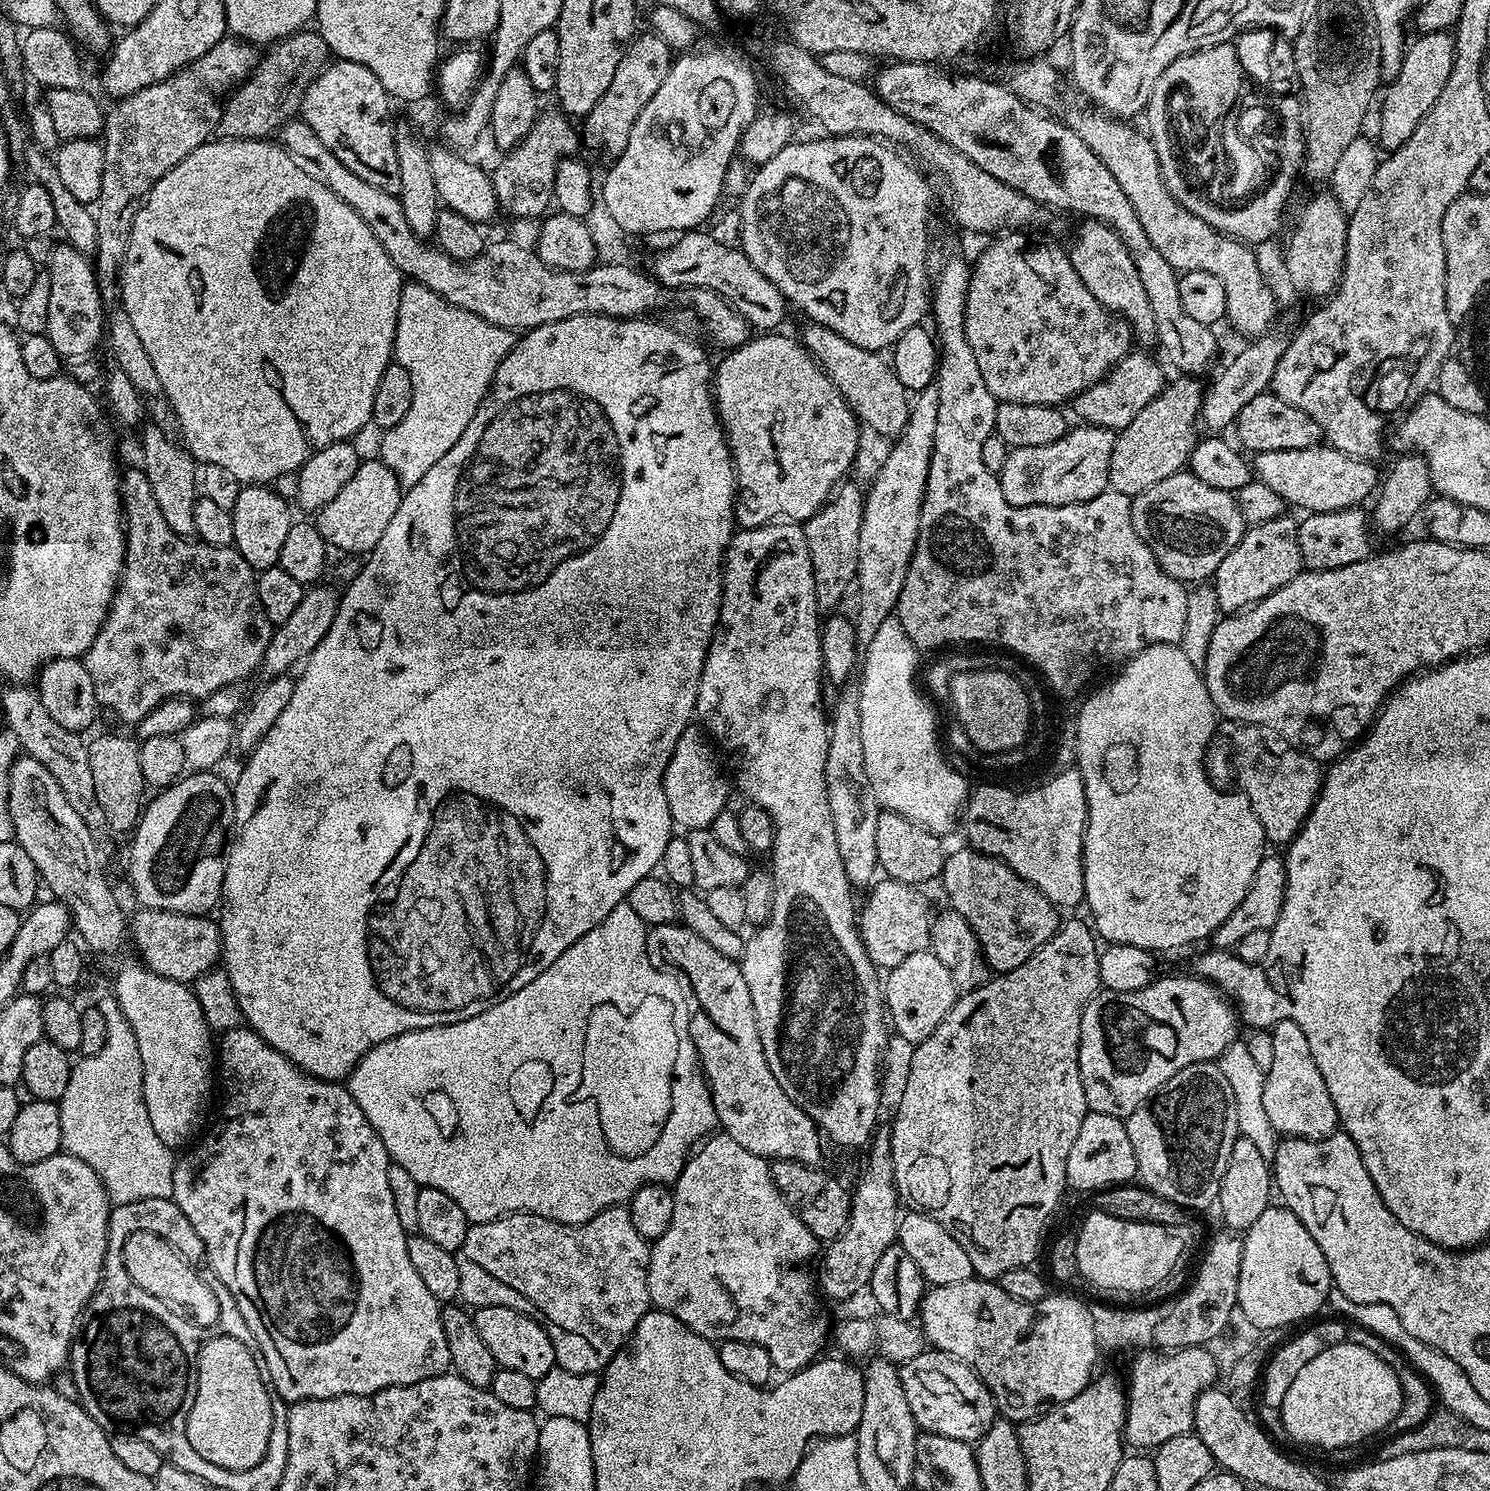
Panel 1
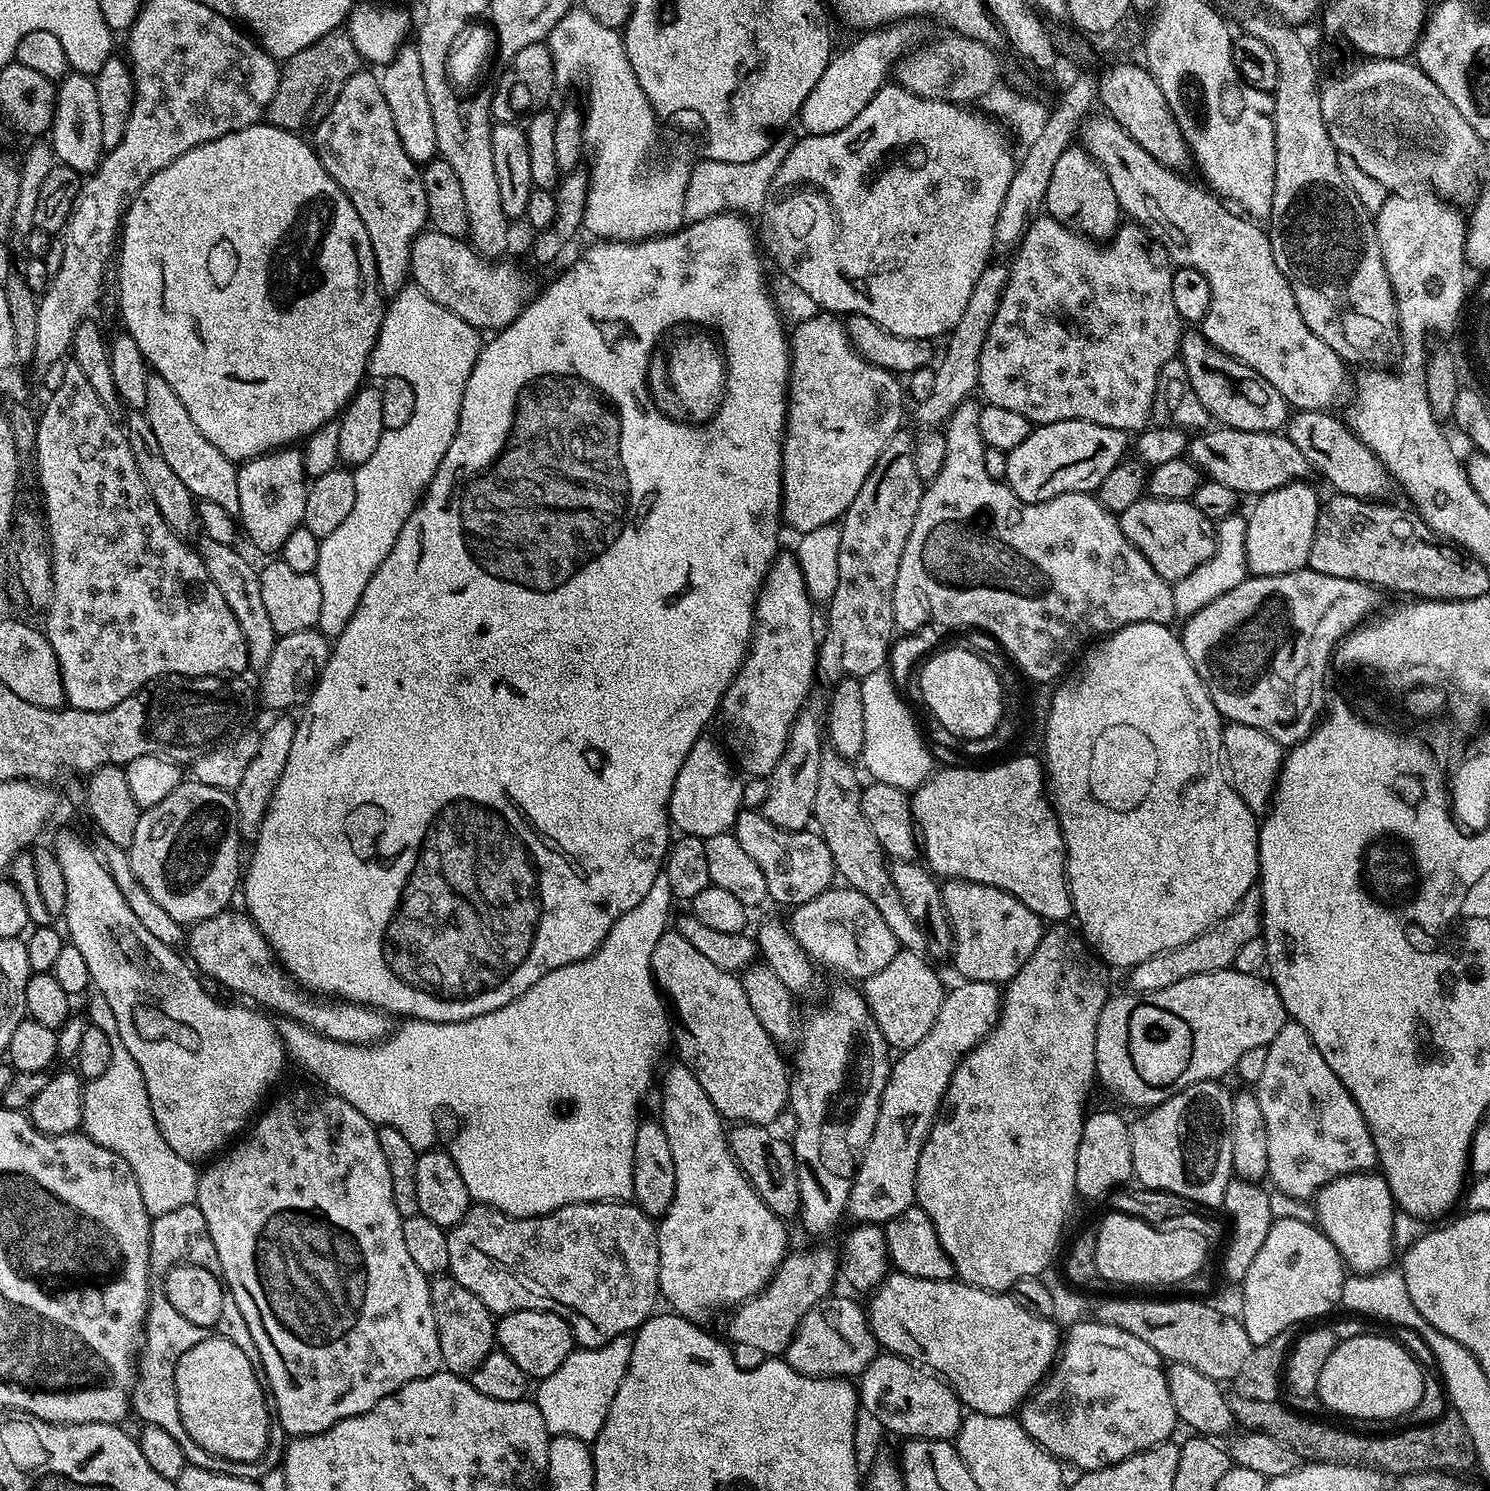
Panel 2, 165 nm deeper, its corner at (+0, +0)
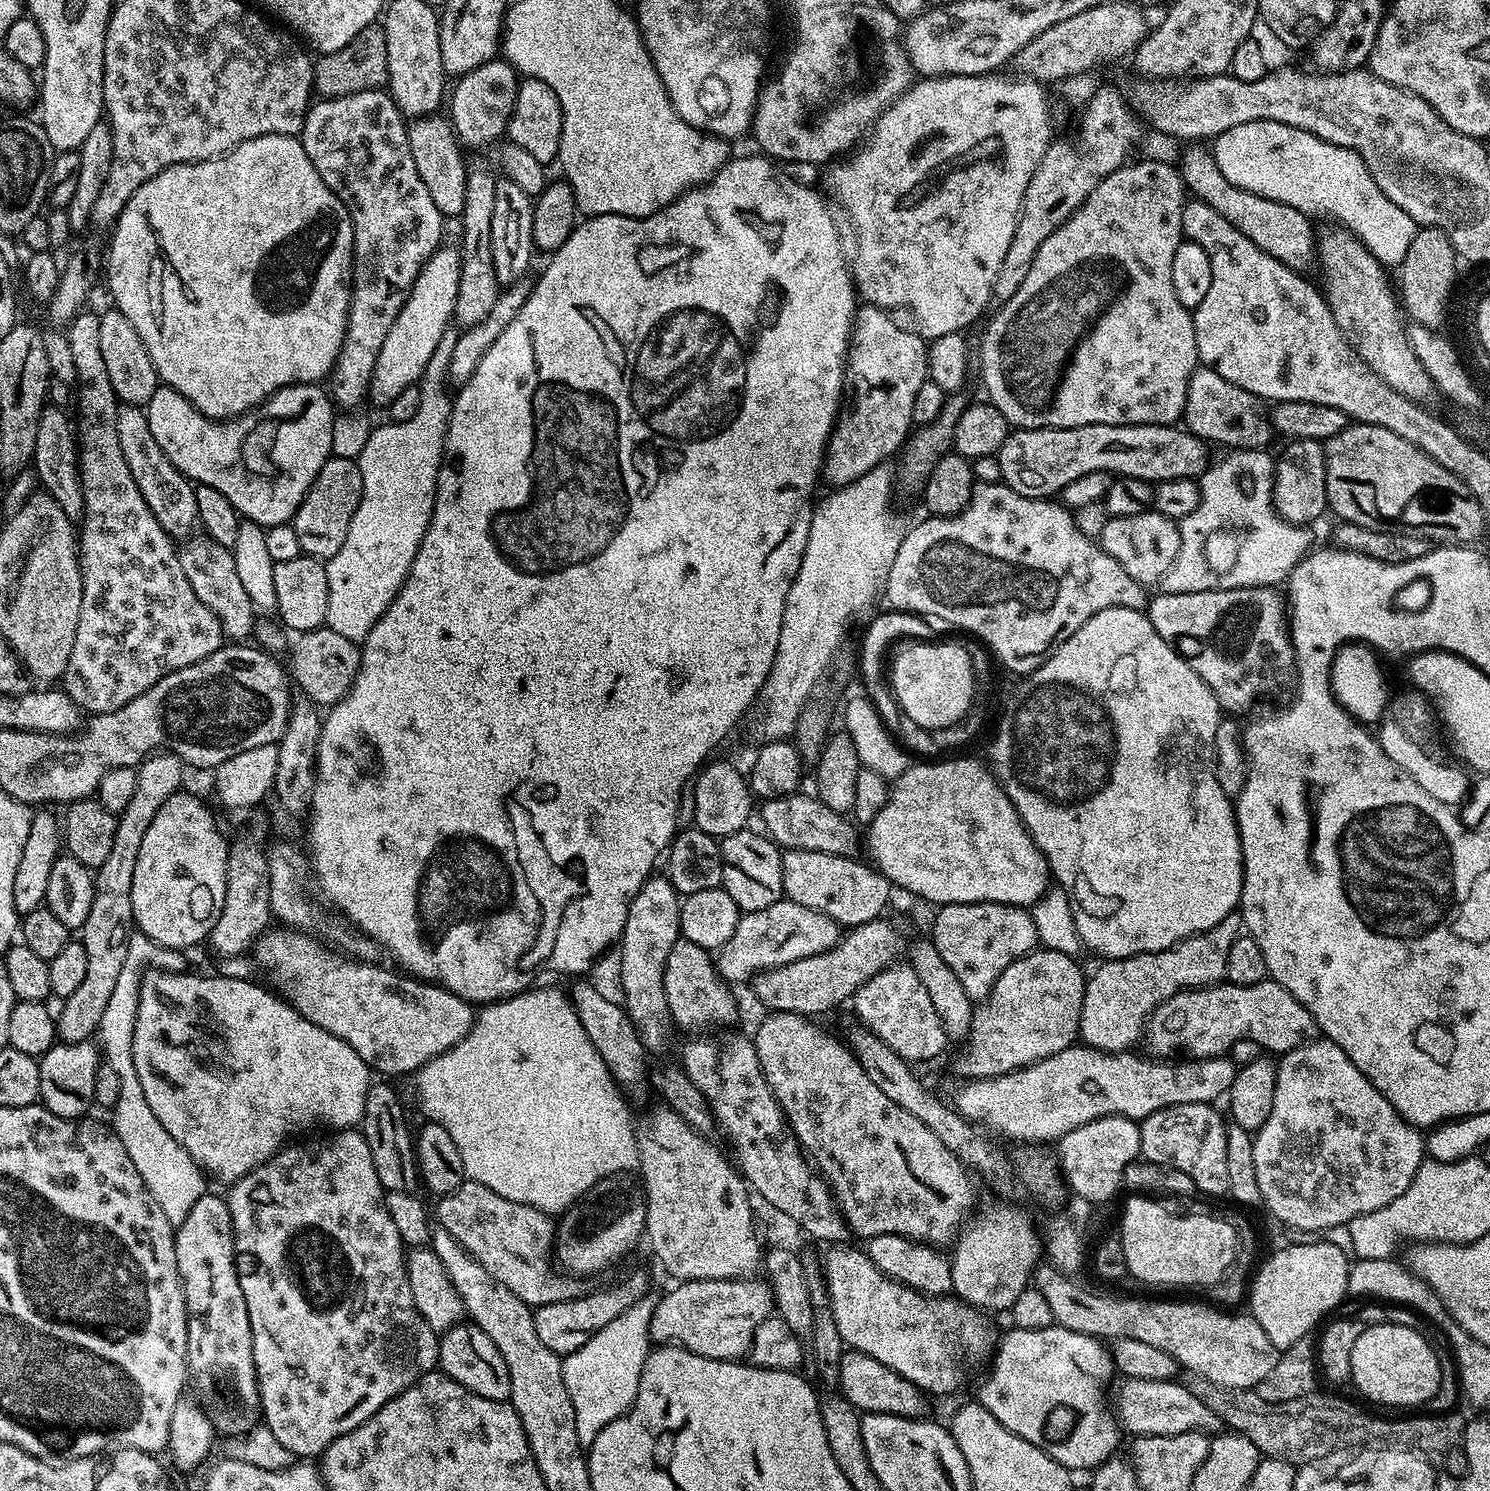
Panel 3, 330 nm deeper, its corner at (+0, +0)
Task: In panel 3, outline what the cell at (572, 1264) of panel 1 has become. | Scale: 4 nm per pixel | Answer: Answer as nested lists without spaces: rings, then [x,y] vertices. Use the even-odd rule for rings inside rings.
[[[465,1179],[463,1184],[459,1184],[453,1192],[447,1192],[444,1196],[435,1201],[436,1216],[439,1227],[444,1228],[453,1238],[466,1249],[474,1259],[506,1290],[518,1294],[522,1302],[529,1306],[539,1306],[549,1304],[550,1302],[562,1302],[563,1300],[572,1300],[575,1296],[581,1295],[581,1281],[568,1274],[559,1274],[555,1276],[552,1273],[552,1264],[554,1268],[554,1220],[549,1213],[538,1210],[529,1204],[514,1202],[510,1198],[502,1198],[494,1194],[482,1182],[474,1182]]]

